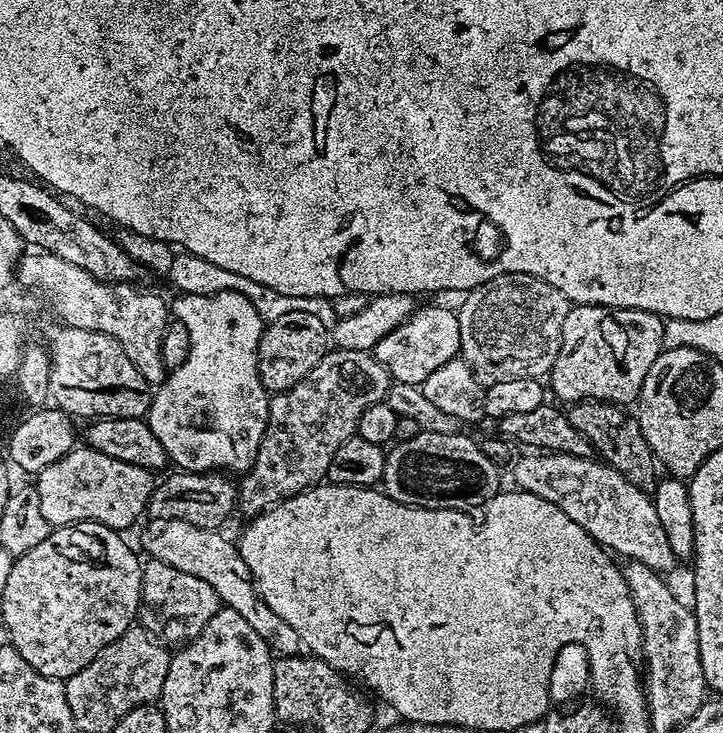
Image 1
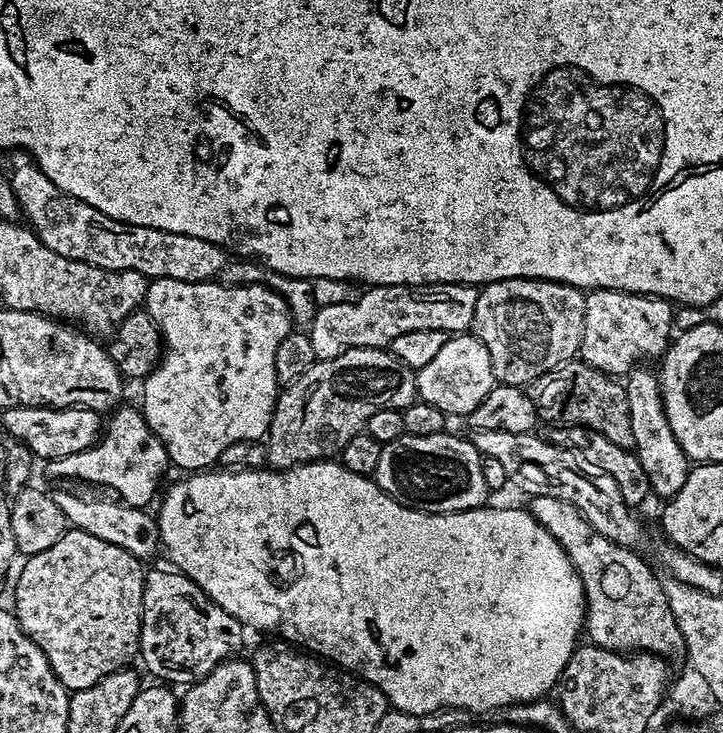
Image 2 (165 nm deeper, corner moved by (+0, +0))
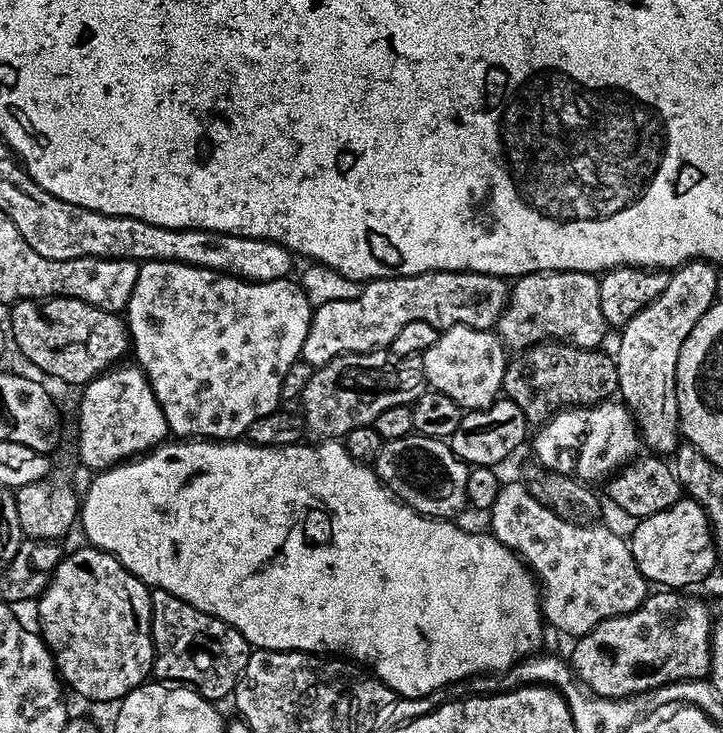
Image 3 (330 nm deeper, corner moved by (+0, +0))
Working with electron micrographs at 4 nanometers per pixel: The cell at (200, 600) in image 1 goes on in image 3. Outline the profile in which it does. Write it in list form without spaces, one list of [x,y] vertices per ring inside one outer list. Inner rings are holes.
[[[159,590],[152,592],[152,645],[156,647],[154,676],[157,681],[193,688],[198,694],[202,694],[202,698],[213,702],[220,702],[223,696],[233,695],[250,651],[249,642],[241,632],[234,630],[218,617],[206,614],[182,602],[178,597]]]

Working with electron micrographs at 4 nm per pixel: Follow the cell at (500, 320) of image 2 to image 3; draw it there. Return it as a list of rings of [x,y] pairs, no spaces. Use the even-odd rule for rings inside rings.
[[[532,272],[528,276],[519,277],[511,285],[504,313],[494,325],[505,349],[524,348],[531,350],[537,344],[545,342],[567,342],[573,348],[599,349],[604,335],[610,332],[609,325],[604,323],[602,314],[602,298],[600,297],[600,281],[590,272]]]

